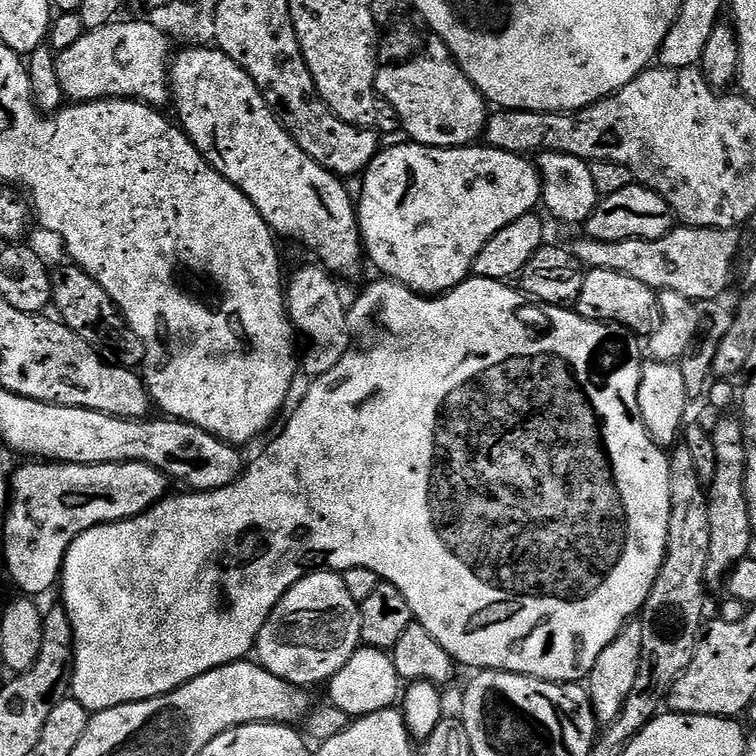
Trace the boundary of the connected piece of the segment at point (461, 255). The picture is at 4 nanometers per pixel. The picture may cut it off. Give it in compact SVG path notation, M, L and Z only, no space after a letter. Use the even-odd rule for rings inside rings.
M403 142L396 144L393 148L381 147L374 159L369 162L368 167L362 173L360 184L360 196L358 192L358 219L360 222L360 239L364 246L367 259L370 264L377 268L377 273L383 274L387 279L397 280L400 284L405 284L411 292L418 292L421 296L433 297L443 296L452 288L457 288L459 284L465 283L472 276L472 267L482 254L482 246L498 234L498 230L506 230L510 222L518 218L529 215L533 211L535 204L539 205L542 200L542 185L540 183L540 173L531 159L523 155L498 150L487 146L469 146L466 148L431 148L425 144L415 142Z

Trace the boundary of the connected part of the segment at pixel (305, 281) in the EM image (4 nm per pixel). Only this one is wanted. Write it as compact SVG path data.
M315 267L298 269L286 284L286 303L292 327L296 329L299 339L308 343L308 349L302 352L302 372L308 378L334 370L350 347L346 300L344 304L343 298L336 293L337 281L323 267Z

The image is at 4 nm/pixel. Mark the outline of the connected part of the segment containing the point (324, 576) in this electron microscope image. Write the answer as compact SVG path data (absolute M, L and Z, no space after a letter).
M317 570L309 572L276 603L276 608L270 614L266 626L256 639L254 649L255 659L270 674L282 678L288 684L309 686L331 680L346 662L361 647L360 638L360 606L357 600L350 598L346 591L346 582L343 575L332 570Z

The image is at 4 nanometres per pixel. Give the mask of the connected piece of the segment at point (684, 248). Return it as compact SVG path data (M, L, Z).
M673 227L657 240L619 240L602 242L583 238L574 247L574 255L585 269L614 270L638 278L657 293L673 291L693 302L720 300L732 280L732 263L740 252L740 235L735 228Z

